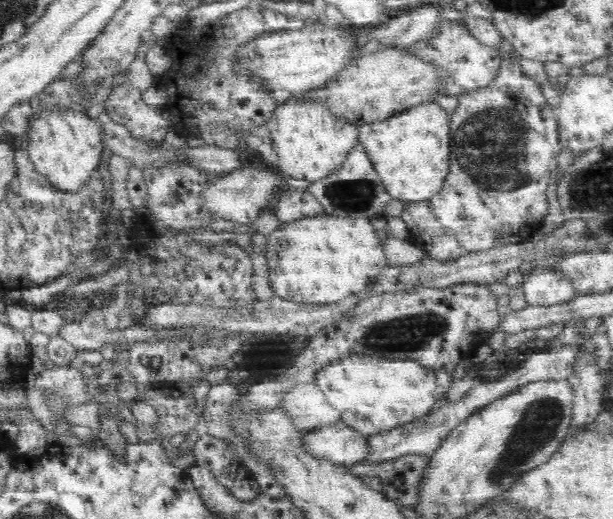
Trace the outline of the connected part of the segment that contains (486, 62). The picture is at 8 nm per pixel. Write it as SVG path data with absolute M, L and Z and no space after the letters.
M445 19L440 28L441 34L431 40L420 41L408 46L407 49L415 51L424 60L435 61L448 69L447 83L444 84L443 96L456 98L457 95L468 92L475 87L489 84L496 76L503 51L489 45L481 44L465 27Z

